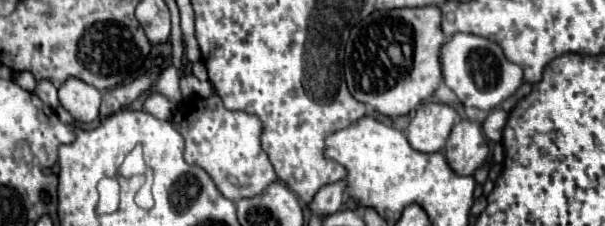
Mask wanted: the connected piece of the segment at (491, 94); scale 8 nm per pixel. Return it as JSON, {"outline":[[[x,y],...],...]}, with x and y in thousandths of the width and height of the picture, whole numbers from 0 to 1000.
{"outline":[[[754,146],[744,181],[734,190],[727,270],[734,367],[757,420],[757,438],[770,473],[810,491],[836,447],[843,420],[850,420],[853,394],[863,376],[863,305],[833,252],[826,199],[793,155]]]}

